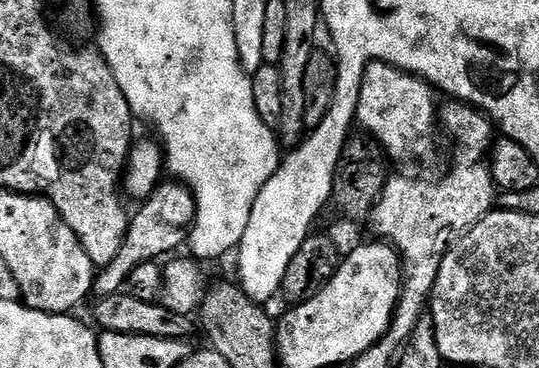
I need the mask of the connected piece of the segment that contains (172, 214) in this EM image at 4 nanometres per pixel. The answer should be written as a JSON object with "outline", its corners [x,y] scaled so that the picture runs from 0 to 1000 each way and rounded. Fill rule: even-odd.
{"outline":[[[301,492],[256,560],[262,563],[241,590],[239,628],[232,636],[221,696],[213,696],[206,717],[186,726],[184,742],[173,758],[171,807],[174,813],[226,796],[234,785],[243,739],[250,739],[258,717],[273,717],[304,704],[308,696],[327,693],[334,682],[328,677],[334,668],[338,677],[351,655],[351,633],[358,628],[358,611],[365,595],[365,557],[356,522],[341,495]]]}

